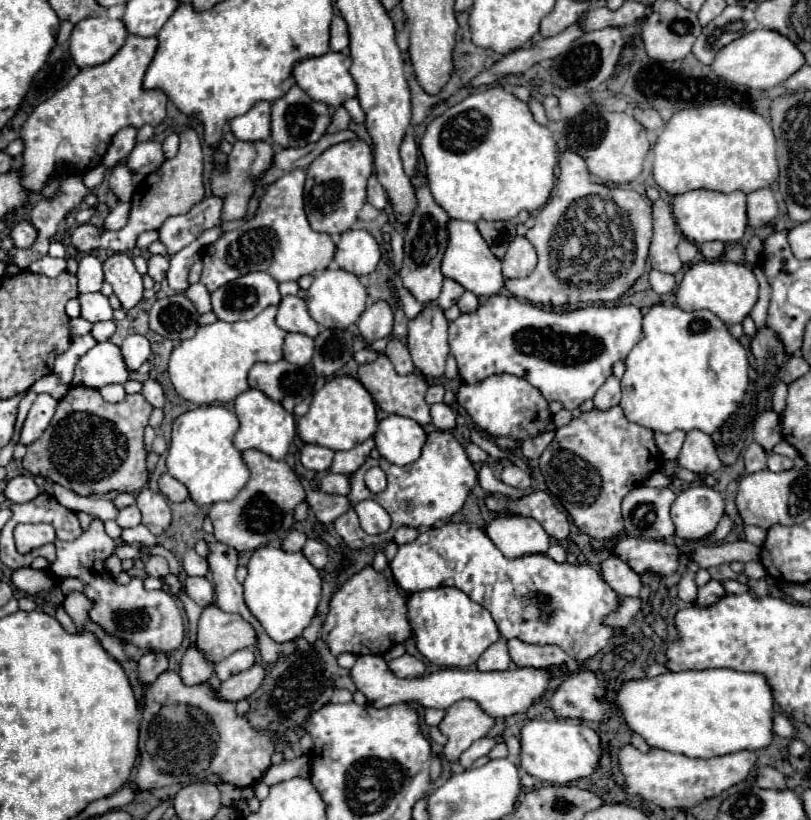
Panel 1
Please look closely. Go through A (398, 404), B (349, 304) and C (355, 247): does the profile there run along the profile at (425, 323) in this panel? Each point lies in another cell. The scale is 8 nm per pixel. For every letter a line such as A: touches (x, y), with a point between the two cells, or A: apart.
A: touches (423, 376)
B: apart
C: apart

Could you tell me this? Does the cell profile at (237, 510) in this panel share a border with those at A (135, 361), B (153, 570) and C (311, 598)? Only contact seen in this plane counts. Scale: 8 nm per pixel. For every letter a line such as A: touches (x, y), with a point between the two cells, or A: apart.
A: apart
B: apart
C: touches (264, 545)

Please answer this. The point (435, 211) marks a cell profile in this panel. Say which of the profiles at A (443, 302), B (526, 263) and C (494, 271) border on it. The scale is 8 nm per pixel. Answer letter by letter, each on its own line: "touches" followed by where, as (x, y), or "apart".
A: touches (440, 291)
B: apart
C: touches (444, 249)

